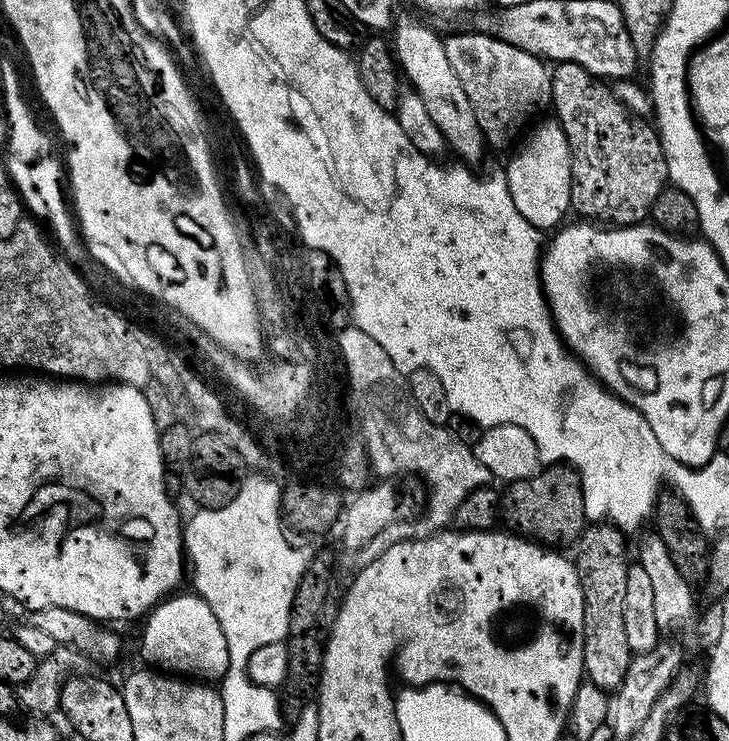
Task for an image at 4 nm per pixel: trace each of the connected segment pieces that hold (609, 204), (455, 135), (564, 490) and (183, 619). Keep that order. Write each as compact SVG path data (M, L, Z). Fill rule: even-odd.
M560 62L551 69L551 74L550 108L551 111L556 111L555 119L566 134L572 151L571 211L577 212L580 215L577 217L585 221L599 222L604 226L623 226L647 221L652 211L652 204L658 198L660 191L669 183L666 158L655 127L643 128L642 125L635 124L640 122L633 119L615 95L609 89L607 92L603 88L605 85L582 66Z
M408 20L405 24L397 23L396 44L394 40L394 55L403 79L410 83L411 91L422 98L426 111L438 130L442 130L445 145L457 152L459 159L469 166L484 156L486 141L484 131L478 126L478 118L474 114L474 106L470 98L466 98L466 90L462 90L462 82L458 82L458 74L454 74L454 66L450 66L450 58L446 58L446 50L441 33L419 24L416 20Z
M563 463L541 467L530 478L514 480L503 489L498 505L499 515L519 535L545 546L575 545L586 527L584 492L580 488L580 474Z
M169 595L147 613L143 621L144 637L140 640L140 652L148 663L145 665L168 674L187 674L189 677L203 678L208 682L219 681L227 674L230 667L222 626L201 596L180 595Z

